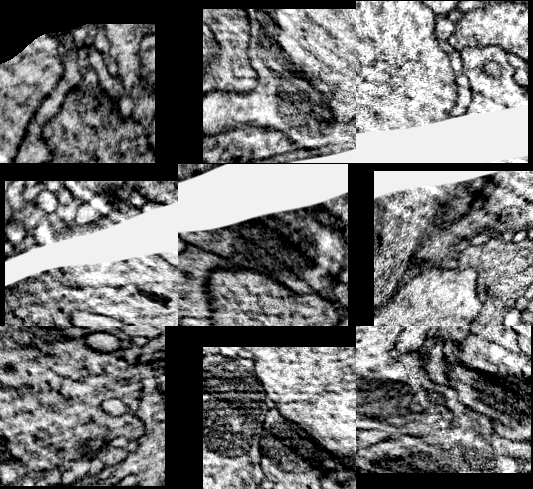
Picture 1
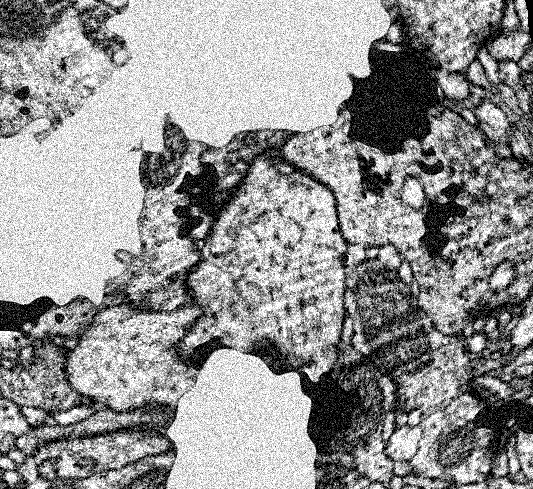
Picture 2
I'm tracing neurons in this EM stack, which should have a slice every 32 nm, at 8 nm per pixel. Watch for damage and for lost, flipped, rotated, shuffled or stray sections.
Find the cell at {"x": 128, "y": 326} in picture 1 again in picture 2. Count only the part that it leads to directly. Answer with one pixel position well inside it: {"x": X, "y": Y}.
{"x": 390, "y": 257}

